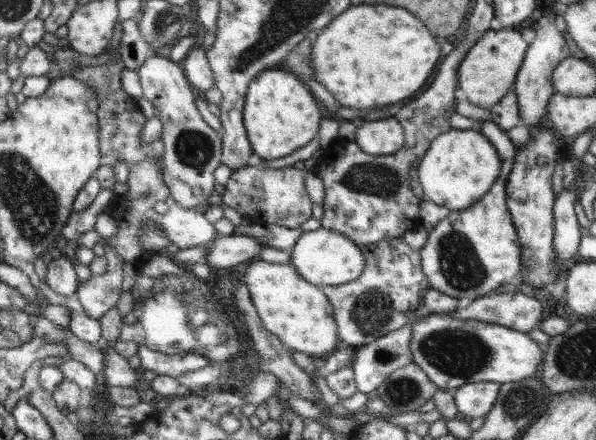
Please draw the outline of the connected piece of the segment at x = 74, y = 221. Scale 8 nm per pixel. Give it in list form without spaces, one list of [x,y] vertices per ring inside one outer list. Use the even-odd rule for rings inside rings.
[[[102,189],[96,195],[96,199],[83,211],[77,212],[72,210],[70,212],[66,225],[62,228],[61,233],[68,241],[75,241],[87,231],[94,230],[96,217],[98,213],[104,212],[106,205],[114,198],[116,193],[113,189]]]

